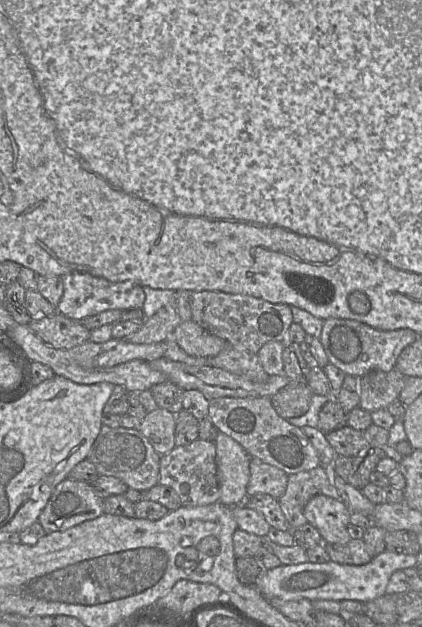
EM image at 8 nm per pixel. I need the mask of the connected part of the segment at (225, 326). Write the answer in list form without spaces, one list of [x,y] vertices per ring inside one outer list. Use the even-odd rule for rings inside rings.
[[[198,291],[191,294],[192,320],[235,348],[258,353],[268,342],[282,342],[293,323],[291,306],[274,304],[250,295],[221,291]]]

